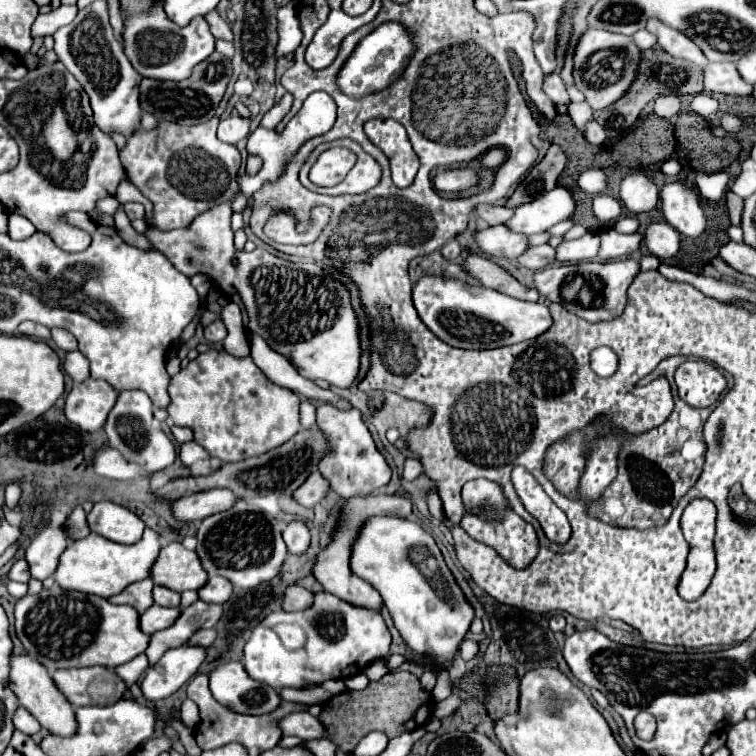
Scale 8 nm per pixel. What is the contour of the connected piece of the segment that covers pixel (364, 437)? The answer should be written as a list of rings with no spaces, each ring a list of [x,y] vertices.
[[[325,403],[316,409],[316,423],[329,442],[329,452],[319,460],[317,468],[329,480],[333,492],[347,498],[363,496],[371,494],[391,480],[391,468],[385,462],[383,454],[377,450],[357,408],[343,411]]]

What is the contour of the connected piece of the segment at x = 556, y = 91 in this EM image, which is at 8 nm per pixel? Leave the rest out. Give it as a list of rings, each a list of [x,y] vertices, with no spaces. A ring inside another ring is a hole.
[[[557,72],[545,76],[545,80],[543,80],[543,92],[545,92],[555,104],[567,104],[567,102],[569,102],[569,96],[567,96],[567,92],[565,92],[565,84],[563,84],[563,80],[559,78]]]

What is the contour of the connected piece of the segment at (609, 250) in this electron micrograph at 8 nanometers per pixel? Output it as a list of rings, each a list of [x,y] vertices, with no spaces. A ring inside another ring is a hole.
[[[613,228],[601,232],[601,246],[599,246],[599,260],[617,260],[625,258],[639,250],[641,234],[619,234]]]

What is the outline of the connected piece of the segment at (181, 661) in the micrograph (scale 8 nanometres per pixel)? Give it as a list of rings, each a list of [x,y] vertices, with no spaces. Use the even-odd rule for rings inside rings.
[[[179,646],[167,650],[161,660],[147,668],[141,680],[141,694],[147,702],[157,702],[177,692],[205,660],[205,648]]]

